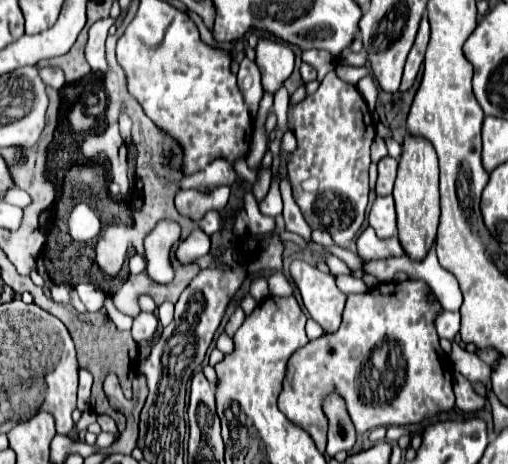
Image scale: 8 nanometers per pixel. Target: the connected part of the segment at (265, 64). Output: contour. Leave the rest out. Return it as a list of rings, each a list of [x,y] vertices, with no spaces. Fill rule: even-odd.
[[[260,38],[258,44],[256,44],[256,64],[258,64],[260,72],[262,72],[264,90],[270,88],[270,92],[276,92],[284,84],[284,80],[292,74],[292,70],[294,70],[294,52],[284,42],[274,42],[270,38]]]

